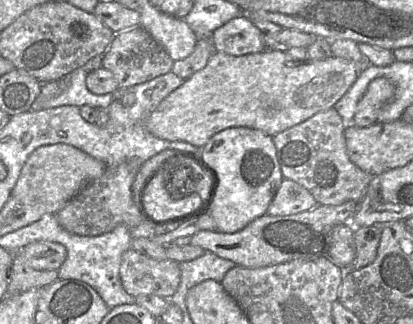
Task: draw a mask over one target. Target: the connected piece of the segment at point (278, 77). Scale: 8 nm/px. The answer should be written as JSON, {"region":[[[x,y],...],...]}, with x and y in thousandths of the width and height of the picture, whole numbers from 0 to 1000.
{"region":[[[678,154],[567,173],[521,157],[501,201],[470,225],[414,284],[356,367],[356,395],[373,420],[407,435],[448,435],[489,457],[523,410],[557,392],[625,398],[651,420],[700,398],[758,355],[809,333],[843,284],[877,210],[833,179],[801,173],[780,185],[722,185]]]}

